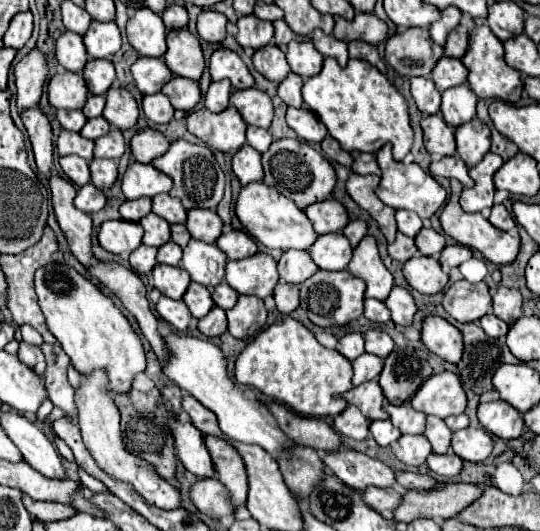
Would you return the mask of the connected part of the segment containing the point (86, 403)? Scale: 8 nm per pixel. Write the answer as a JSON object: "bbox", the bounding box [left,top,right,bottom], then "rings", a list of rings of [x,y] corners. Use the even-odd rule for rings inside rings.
{"bbox":[76,370,182,508],"rings":[[[94,370],[90,376],[82,378],[82,386],[76,390],[76,406],[80,412],[80,430],[82,430],[82,438],[84,444],[88,448],[88,452],[92,454],[92,458],[98,462],[98,466],[108,472],[108,476],[112,476],[114,480],[122,480],[134,486],[134,490],[146,500],[152,502],[158,508],[178,508],[182,506],[182,494],[176,486],[172,486],[168,480],[164,480],[162,476],[156,474],[156,468],[142,460],[140,456],[132,454],[126,450],[124,440],[122,440],[122,432],[120,432],[120,412],[114,404],[114,394],[106,390],[108,378],[102,370]]]}

